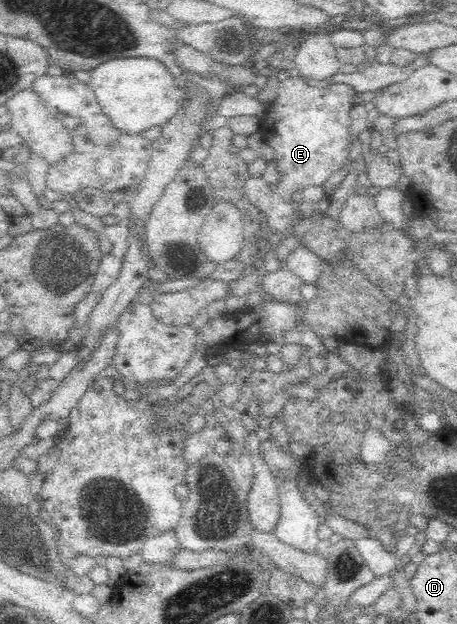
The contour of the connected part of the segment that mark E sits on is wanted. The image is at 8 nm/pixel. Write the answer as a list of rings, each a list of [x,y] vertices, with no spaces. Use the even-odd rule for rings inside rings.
[[[301,75],[289,76],[278,82],[278,97],[268,106],[260,119],[259,132],[263,141],[273,148],[276,170],[281,179],[273,195],[259,197],[259,211],[264,215],[268,232],[282,234],[290,239],[293,219],[292,196],[310,186],[323,186],[331,175],[341,169],[352,157],[349,141],[350,113],[356,91],[347,84],[336,83],[329,87],[313,87]],[[283,205],[287,207],[287,215]]]

